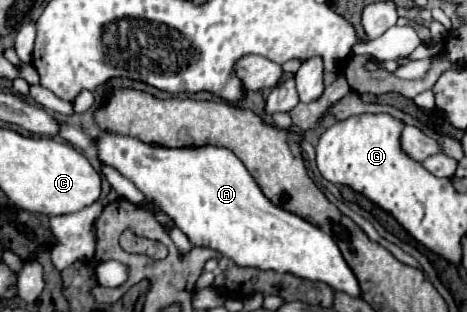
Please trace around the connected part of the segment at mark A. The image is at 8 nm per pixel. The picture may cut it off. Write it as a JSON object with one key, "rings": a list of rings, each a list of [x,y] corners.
{"rings":[[[105,134],[97,138],[97,154],[103,164],[117,168],[123,176],[127,176],[147,198],[153,198],[175,222],[181,232],[187,234],[193,246],[205,246],[221,252],[225,258],[233,260],[237,266],[253,266],[259,270],[277,270],[281,274],[291,272],[293,276],[325,282],[333,290],[345,292],[349,296],[359,296],[359,284],[345,264],[337,244],[331,236],[327,236],[317,226],[309,224],[301,216],[287,212],[261,192],[253,176],[247,172],[243,162],[227,148],[203,146],[203,148],[163,148],[153,144],[143,144],[131,136]]]}

